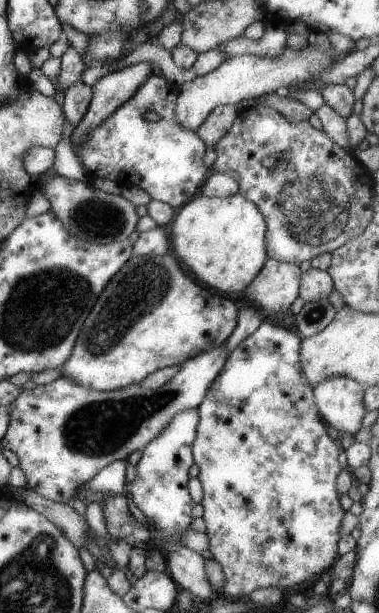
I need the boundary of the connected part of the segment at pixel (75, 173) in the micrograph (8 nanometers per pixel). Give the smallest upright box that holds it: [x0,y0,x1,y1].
[51,119,88,181]

